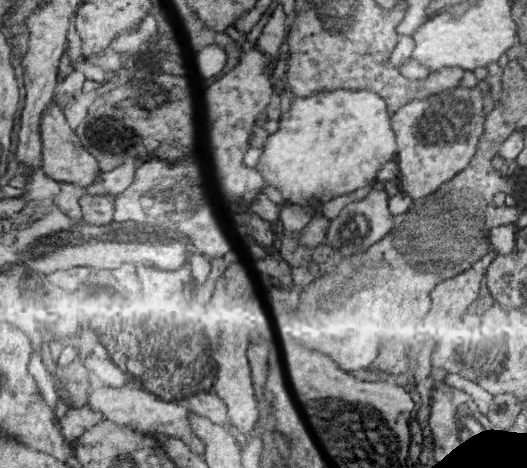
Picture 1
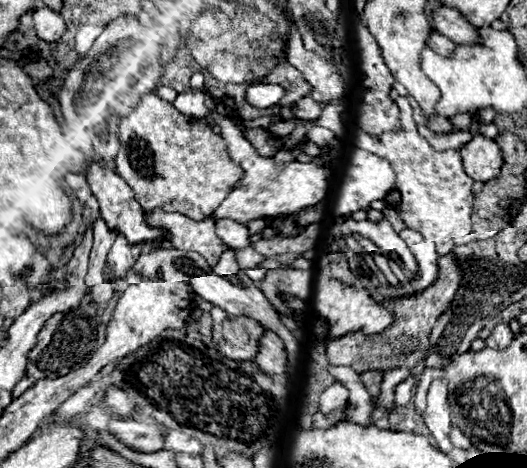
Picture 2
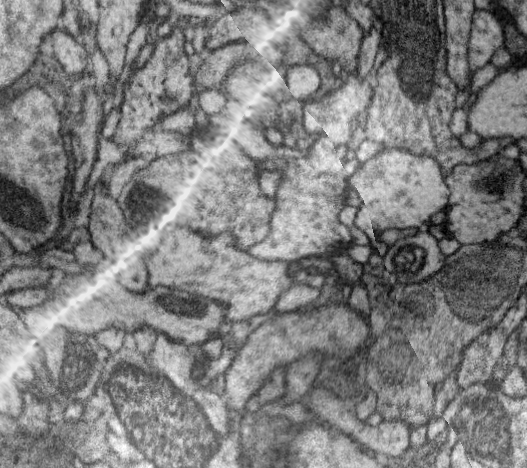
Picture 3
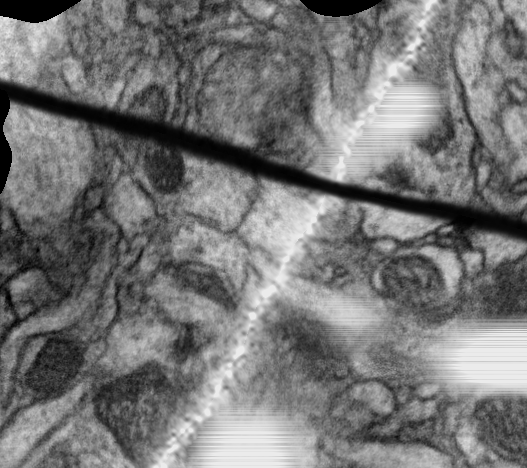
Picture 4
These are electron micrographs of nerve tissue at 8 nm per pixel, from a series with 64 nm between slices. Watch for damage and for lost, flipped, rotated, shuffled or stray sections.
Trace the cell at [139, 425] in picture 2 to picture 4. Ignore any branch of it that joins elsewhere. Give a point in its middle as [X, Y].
[92, 466]

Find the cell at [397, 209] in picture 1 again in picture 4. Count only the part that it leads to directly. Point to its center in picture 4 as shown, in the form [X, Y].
[474, 262]

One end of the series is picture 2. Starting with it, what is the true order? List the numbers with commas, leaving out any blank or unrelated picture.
2, 4, 3, 1

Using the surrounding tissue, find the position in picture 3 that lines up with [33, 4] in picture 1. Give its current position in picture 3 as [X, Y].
[85, 75]

